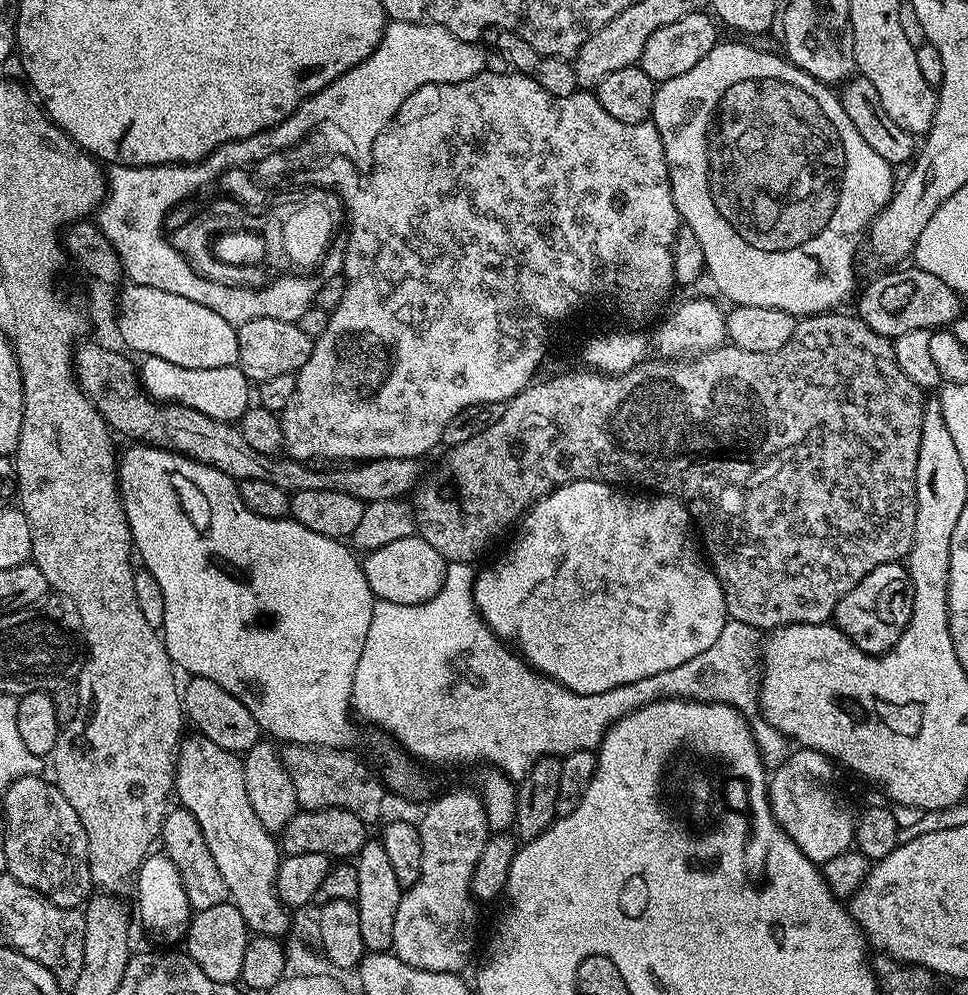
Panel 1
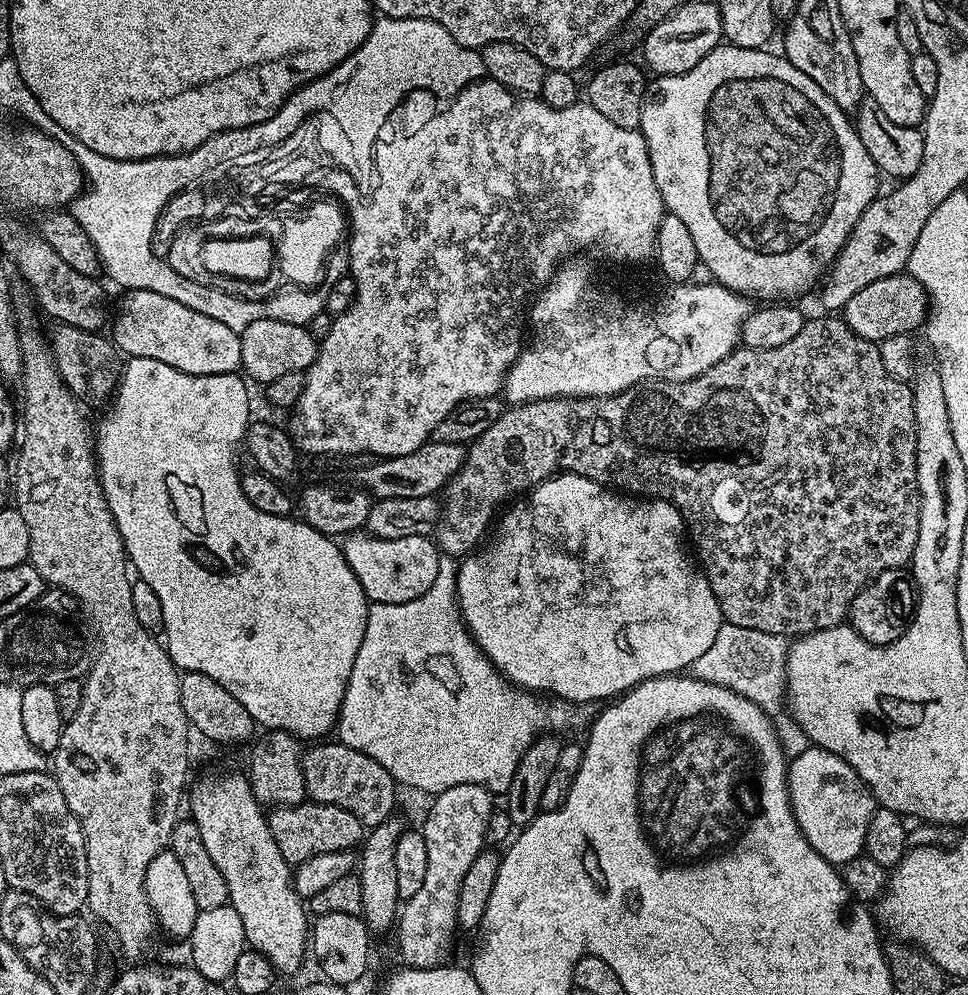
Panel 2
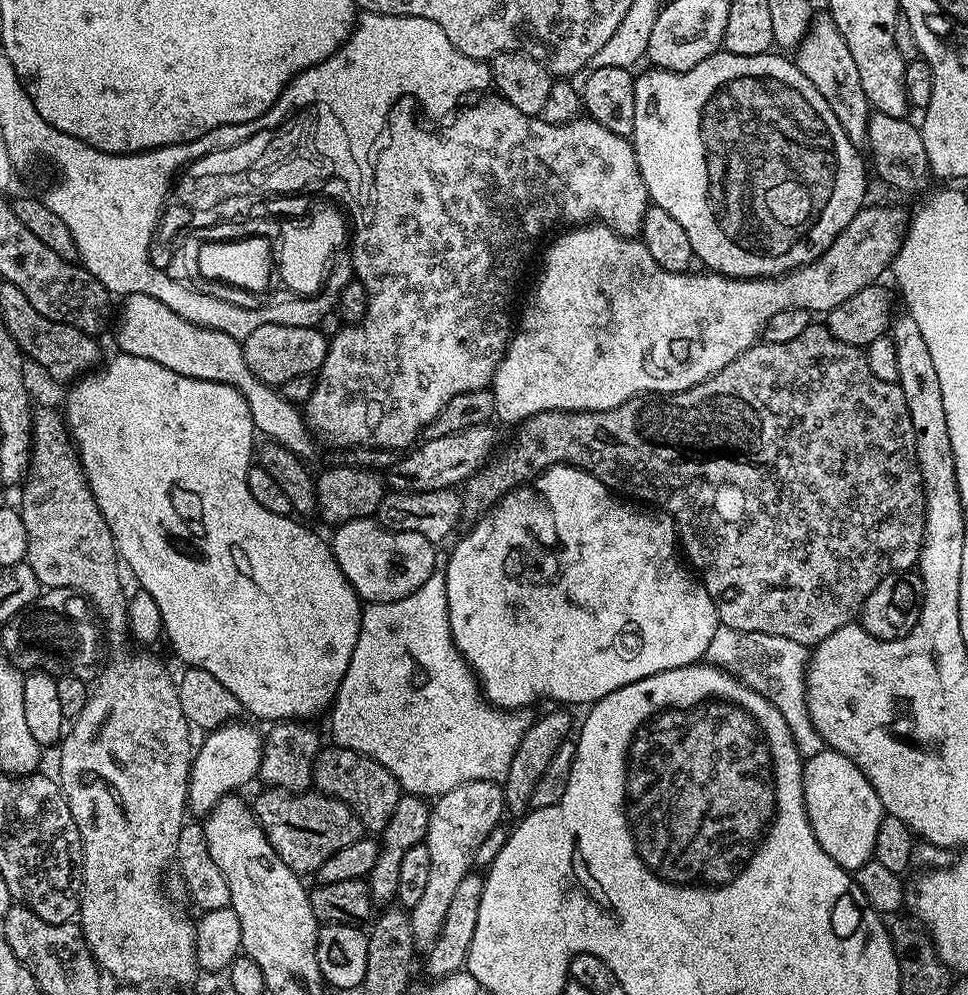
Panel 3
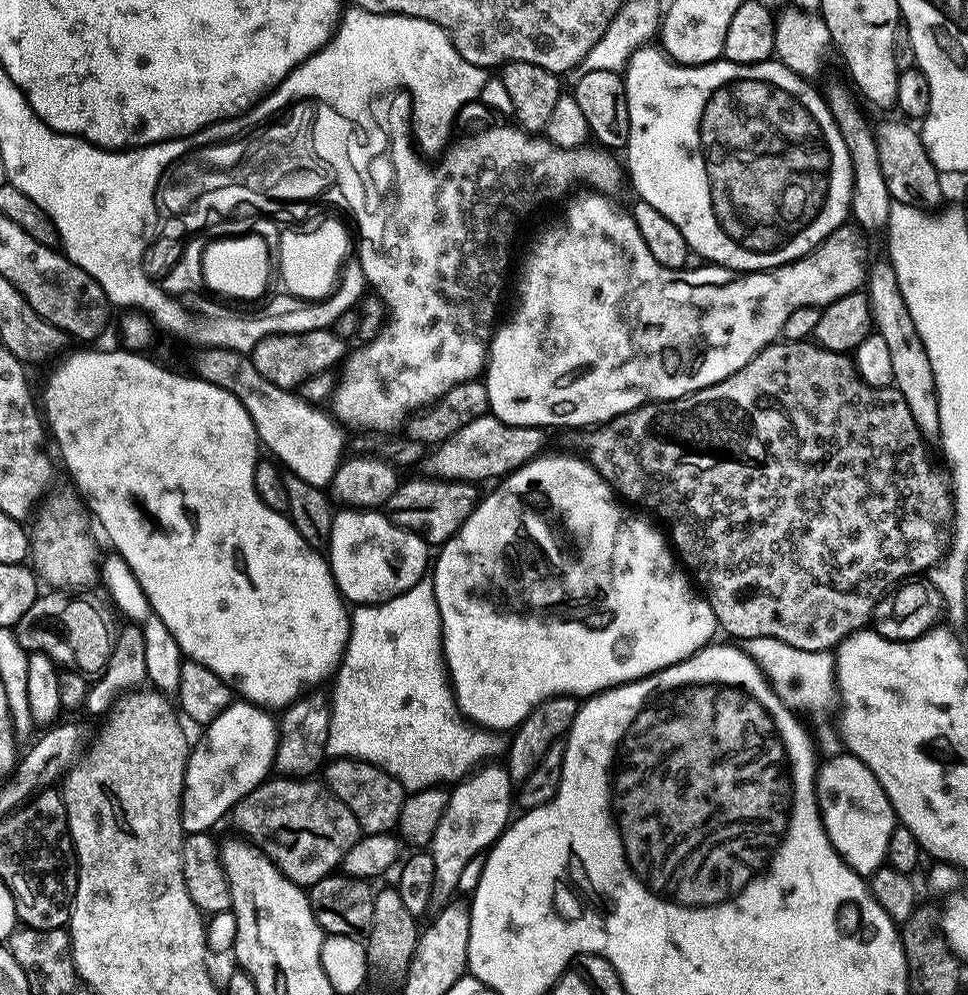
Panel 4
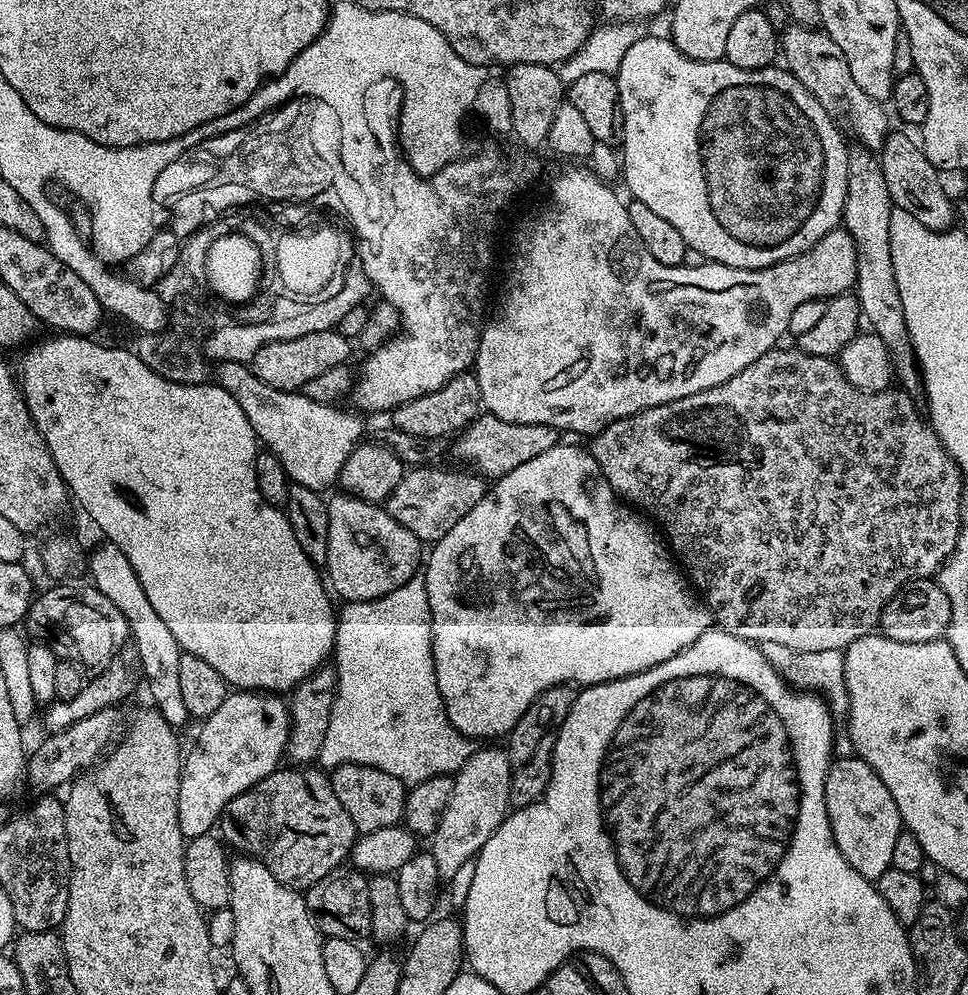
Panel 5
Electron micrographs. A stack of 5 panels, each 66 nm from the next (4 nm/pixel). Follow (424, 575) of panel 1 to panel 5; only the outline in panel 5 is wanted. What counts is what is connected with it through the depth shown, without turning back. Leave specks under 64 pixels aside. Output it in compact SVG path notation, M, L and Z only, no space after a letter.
M347 494L339 495L328 500L330 534L326 576L330 581L331 591L335 595L337 592L342 598L341 601L351 602L377 600L390 594L390 590L398 590L398 586L402 586L411 576L417 575L421 567L422 541L410 534L406 526L394 522L387 507L357 500Z

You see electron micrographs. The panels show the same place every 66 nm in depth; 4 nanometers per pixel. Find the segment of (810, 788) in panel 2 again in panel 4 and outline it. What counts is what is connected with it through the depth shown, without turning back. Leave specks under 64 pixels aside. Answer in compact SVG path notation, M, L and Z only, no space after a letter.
M832 754L828 760L816 769L816 804L820 807L820 817L828 835L828 841L834 846L838 855L854 869L858 875L868 878L879 868L885 867L888 858L889 836L897 828L896 812L890 806L890 798L886 798L886 790L874 778L872 771L857 756Z

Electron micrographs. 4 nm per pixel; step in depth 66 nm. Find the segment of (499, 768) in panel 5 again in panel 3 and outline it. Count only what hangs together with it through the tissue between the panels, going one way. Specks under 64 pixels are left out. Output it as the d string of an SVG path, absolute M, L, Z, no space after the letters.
M490 780L466 782L462 786L454 786L454 790L450 790L446 794L435 797L431 810L426 837L426 843L430 850L430 878L426 882L426 891L423 892L422 898L418 898L418 906L410 909L413 942L415 947L420 950L431 948L432 943L438 938L438 934L442 930L442 922L446 922L446 910L450 907L454 889L457 888L458 882L462 882L462 878L466 878L468 872L473 871L472 859L475 856L477 859L490 830L494 830L501 823L500 815L503 817L506 812L504 790L499 783Z

